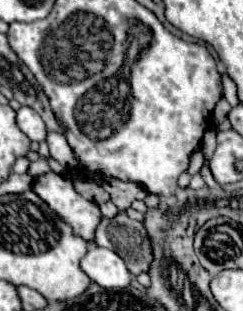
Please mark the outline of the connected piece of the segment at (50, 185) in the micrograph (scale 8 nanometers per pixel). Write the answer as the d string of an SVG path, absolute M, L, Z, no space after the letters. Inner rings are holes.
M49 172L35 180L33 190L73 228L73 232L77 232L77 236L85 238L87 242L93 240L93 232L97 220L101 220L101 212L91 200L85 200L75 192L71 180Z

